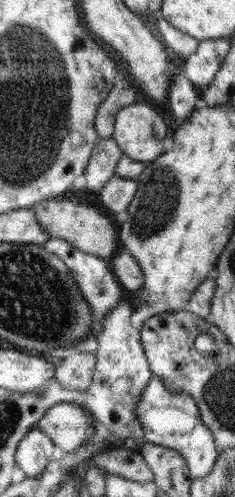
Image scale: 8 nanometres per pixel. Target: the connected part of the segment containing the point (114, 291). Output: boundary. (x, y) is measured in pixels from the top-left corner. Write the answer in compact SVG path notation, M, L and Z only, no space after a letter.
M49 238L43 246L46 251L58 255L58 257L68 265L70 273L74 275L74 279L76 279L76 283L78 283L78 289L80 289L81 294L87 299L92 310L92 321L94 321L92 328L90 328L88 334L86 334L84 338L80 338L74 346L68 346L68 348L65 349L66 353L70 353L72 348L76 349L79 345L88 343L91 336L96 338L96 333L102 329L102 319L121 302L123 288L120 286L118 279L116 279L116 275L114 275L114 271L112 271L112 267L110 267L110 262L103 257L82 252L82 250L74 247L74 245L62 238Z

